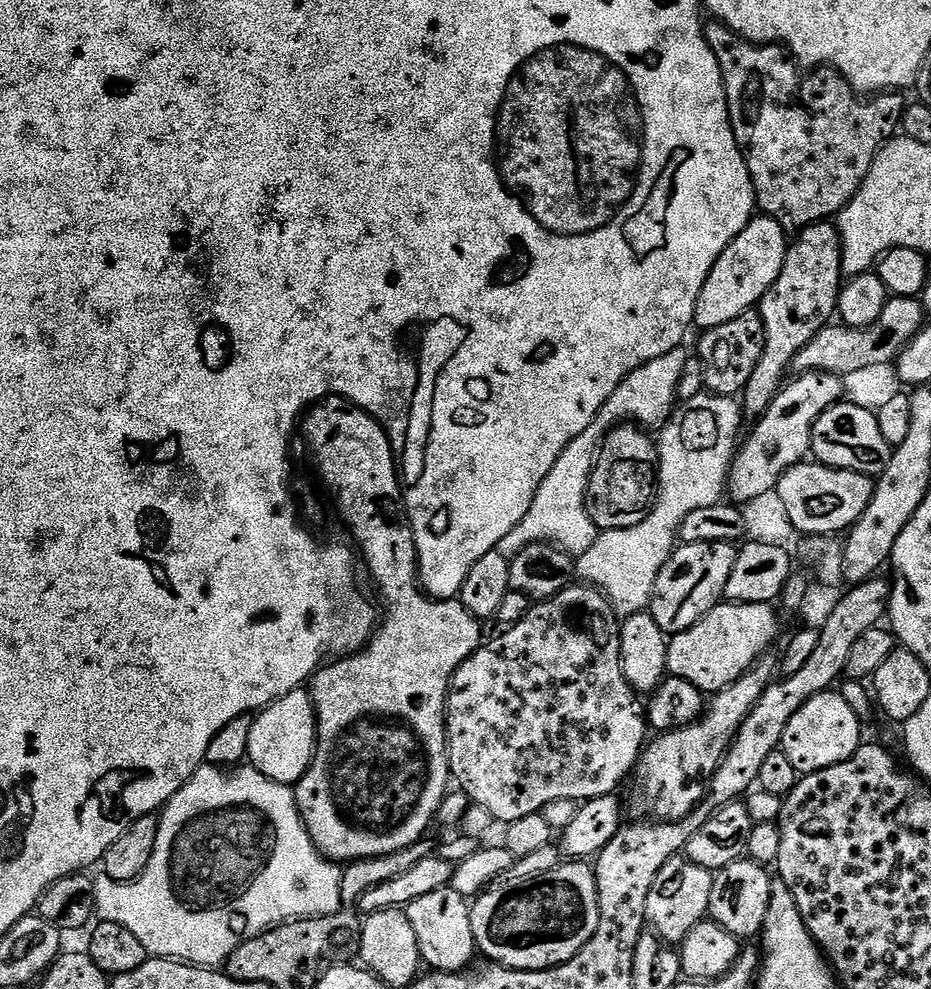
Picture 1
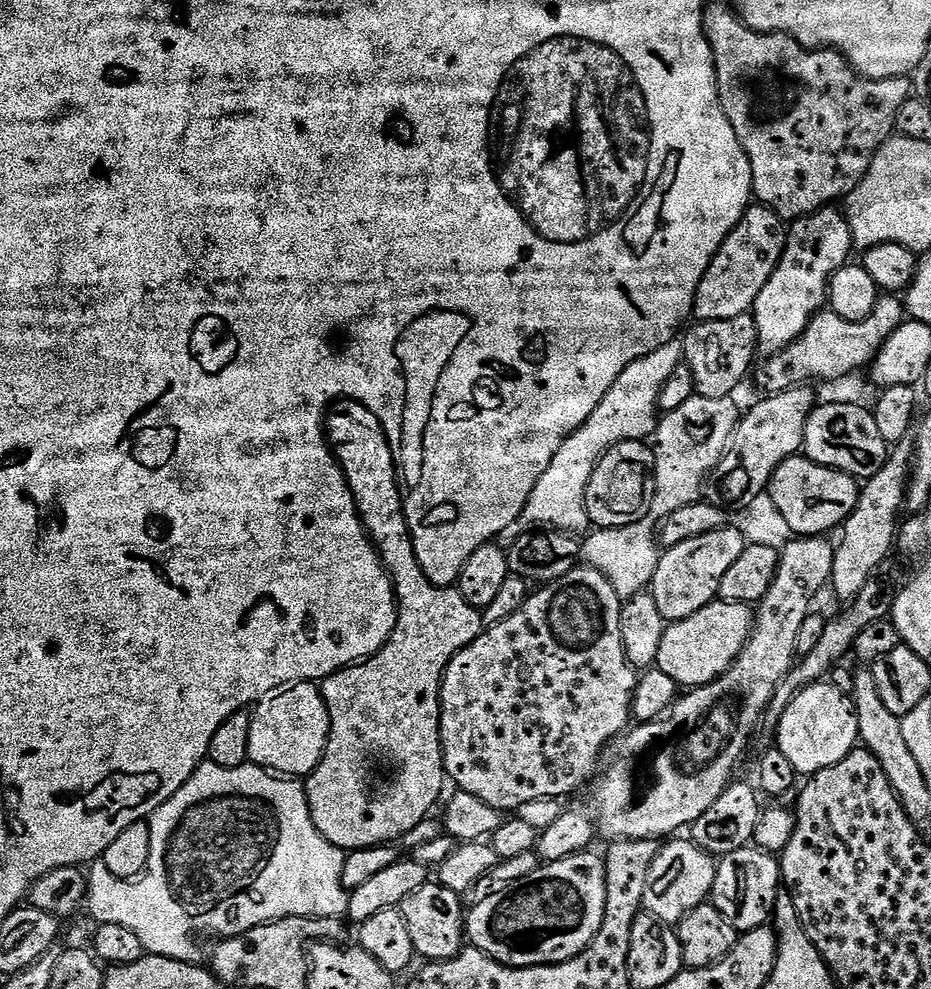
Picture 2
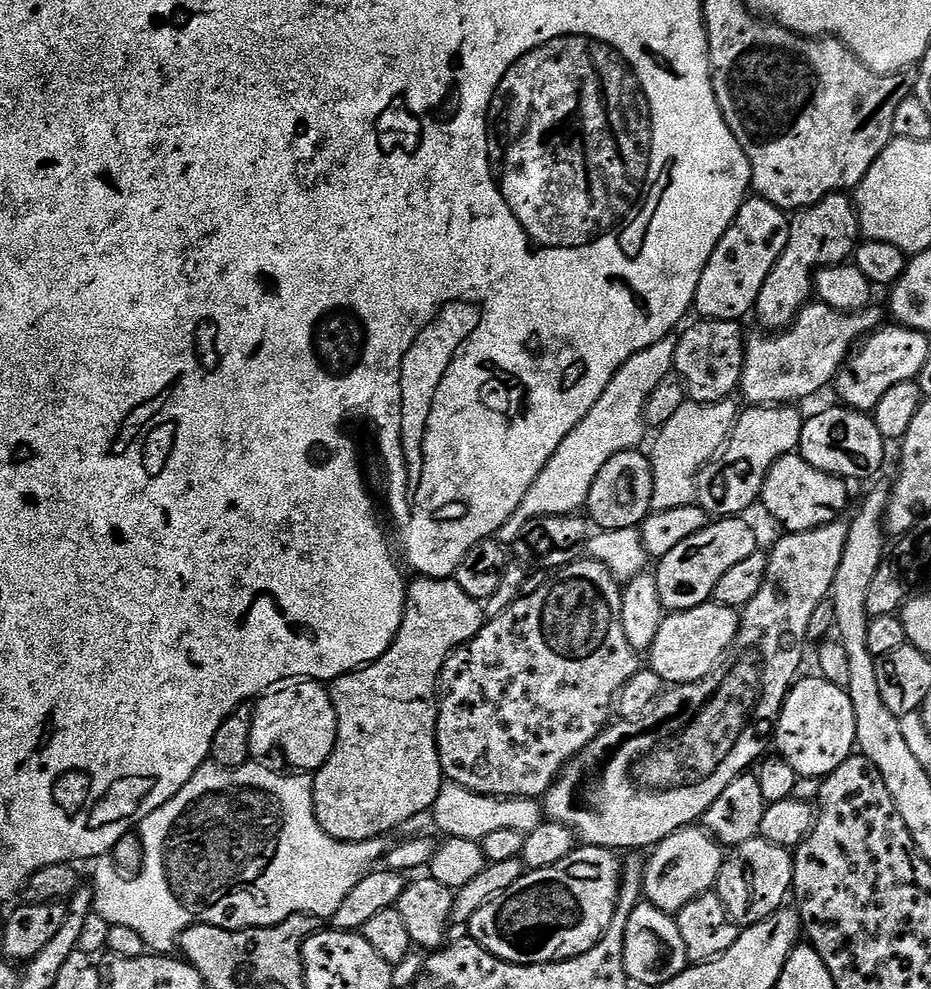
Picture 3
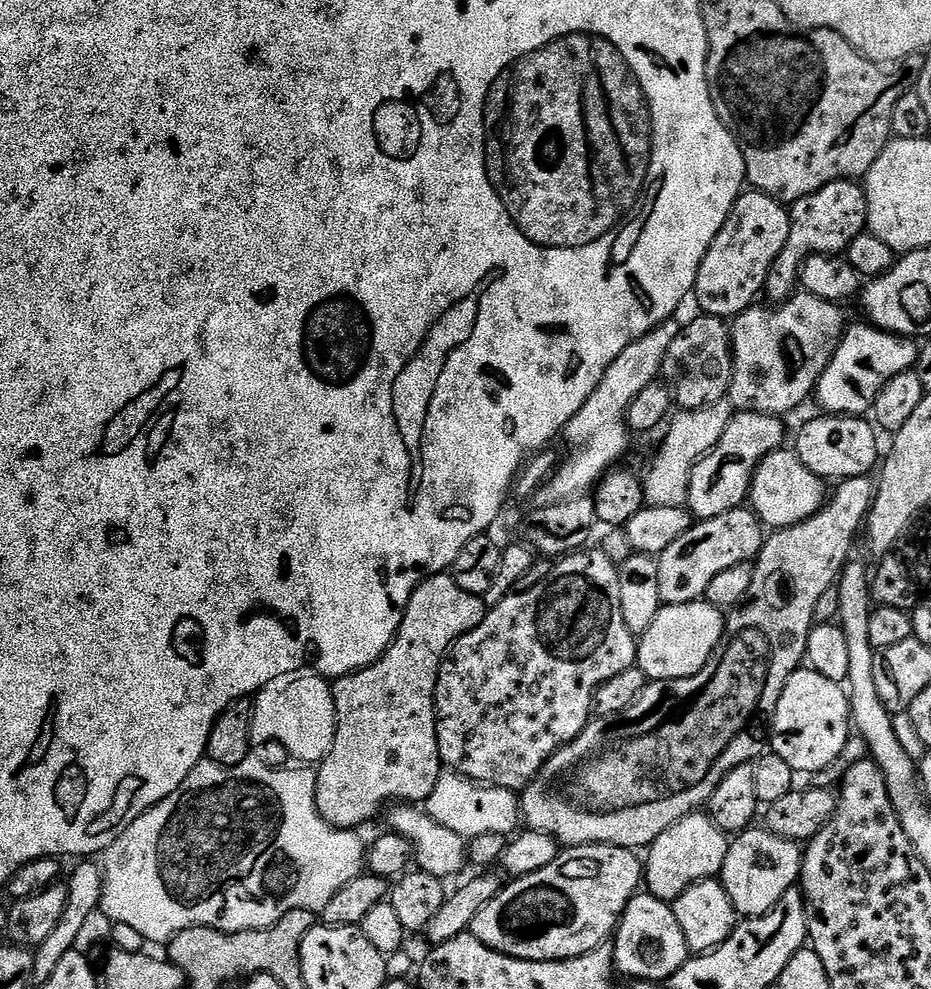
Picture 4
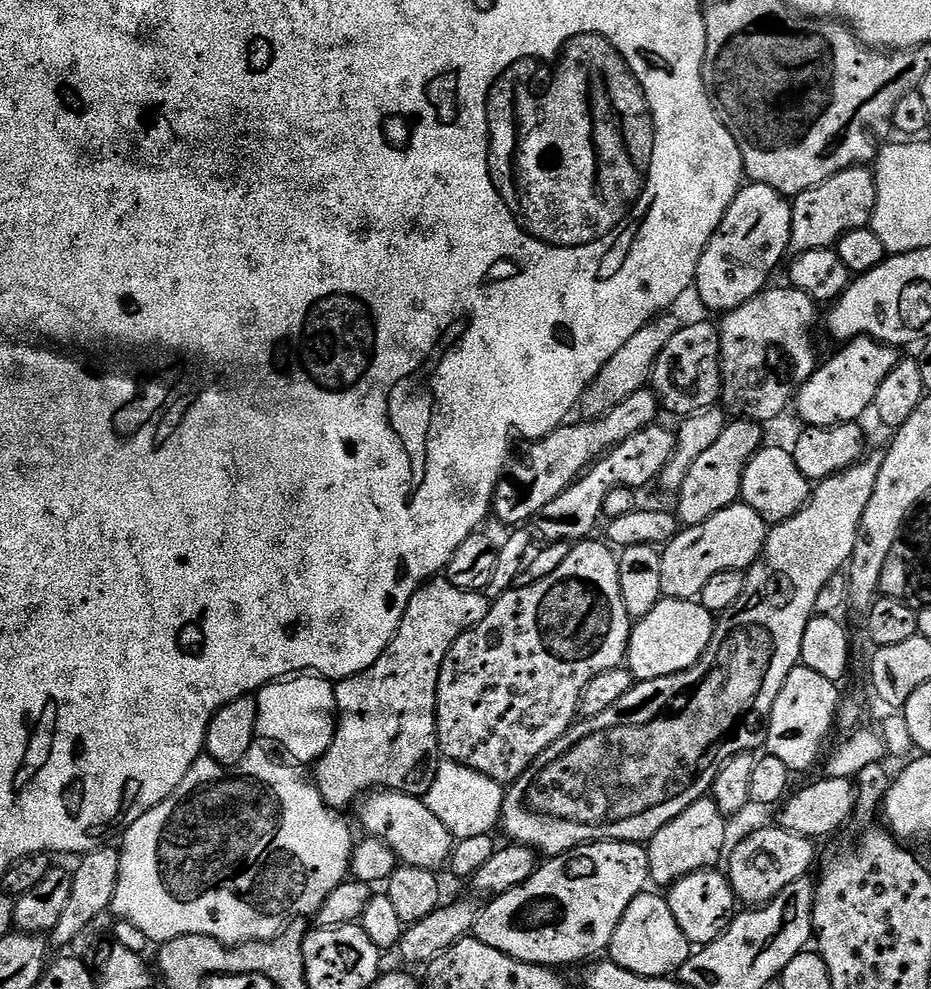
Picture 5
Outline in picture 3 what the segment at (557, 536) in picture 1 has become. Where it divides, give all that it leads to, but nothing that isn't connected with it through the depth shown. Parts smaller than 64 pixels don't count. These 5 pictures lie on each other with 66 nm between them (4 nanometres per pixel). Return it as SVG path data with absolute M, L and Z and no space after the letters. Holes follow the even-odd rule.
M675 335L664 336L646 350L634 354L616 371L610 386L606 386L602 390L602 396L598 398L598 402L594 402L594 406L590 406L586 418L582 418L582 422L578 422L578 426L574 426L574 430L570 430L570 434L566 434L566 438L562 438L562 446L558 446L558 450L554 450L550 462L546 462L542 474L538 474L538 478L534 478L534 482L526 490L526 498L522 498L518 510L514 510L514 514L510 514L510 518L506 518L506 522L500 527L498 539L501 544L511 546L516 541L516 536L522 530L522 526L534 518L571 516L579 513L587 505L590 486L594 486L594 478L598 478L602 466L606 466L609 458L619 452L631 452L641 447L640 443L644 440L644 432L646 433L644 422L646 398L650 396L654 386L658 386L658 382L662 382L662 378L673 375L676 342Z

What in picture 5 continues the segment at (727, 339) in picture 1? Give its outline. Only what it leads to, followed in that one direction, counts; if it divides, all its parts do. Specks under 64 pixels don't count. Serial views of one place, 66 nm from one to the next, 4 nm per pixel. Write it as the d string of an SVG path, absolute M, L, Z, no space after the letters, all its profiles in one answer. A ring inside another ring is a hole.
M685 323L666 342L652 368L650 387L665 413L673 412L676 418L687 418L713 407L720 400L720 333L717 325Z

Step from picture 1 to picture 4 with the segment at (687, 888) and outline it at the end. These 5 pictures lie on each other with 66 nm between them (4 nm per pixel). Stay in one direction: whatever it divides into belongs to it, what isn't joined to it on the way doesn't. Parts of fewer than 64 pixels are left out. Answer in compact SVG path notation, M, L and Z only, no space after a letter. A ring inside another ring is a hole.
M703 811L691 812L683 816L670 830L662 830L658 838L647 849L646 863L642 868L642 876L646 881L647 891L660 900L673 901L683 894L691 884L700 880L719 877L722 866L726 862L726 854L730 840L711 816Z

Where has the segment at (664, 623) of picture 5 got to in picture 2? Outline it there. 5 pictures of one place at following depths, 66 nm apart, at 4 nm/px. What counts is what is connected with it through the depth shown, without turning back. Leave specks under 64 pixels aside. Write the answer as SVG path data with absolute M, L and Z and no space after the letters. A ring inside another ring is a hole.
M717 599L698 610L698 614L671 621L665 627L655 667L660 668L662 674L670 674L681 689L701 688L714 682L732 665L748 641L753 623L754 612L749 605L729 604L726 600Z

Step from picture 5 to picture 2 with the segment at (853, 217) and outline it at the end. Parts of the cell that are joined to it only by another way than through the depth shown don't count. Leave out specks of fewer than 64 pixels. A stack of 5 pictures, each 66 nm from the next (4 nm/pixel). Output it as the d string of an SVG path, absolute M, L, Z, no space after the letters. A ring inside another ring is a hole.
M829 206L819 208L808 216L803 216L800 220L791 221L786 232L782 258L770 274L766 286L758 293L758 298L754 302L751 316L758 326L758 348L765 357L771 358L778 354L786 346L790 346L806 330L806 326L813 316L819 314L828 302L828 281L839 268L849 263L851 252L854 252L848 217L843 211L839 212L839 207Z

